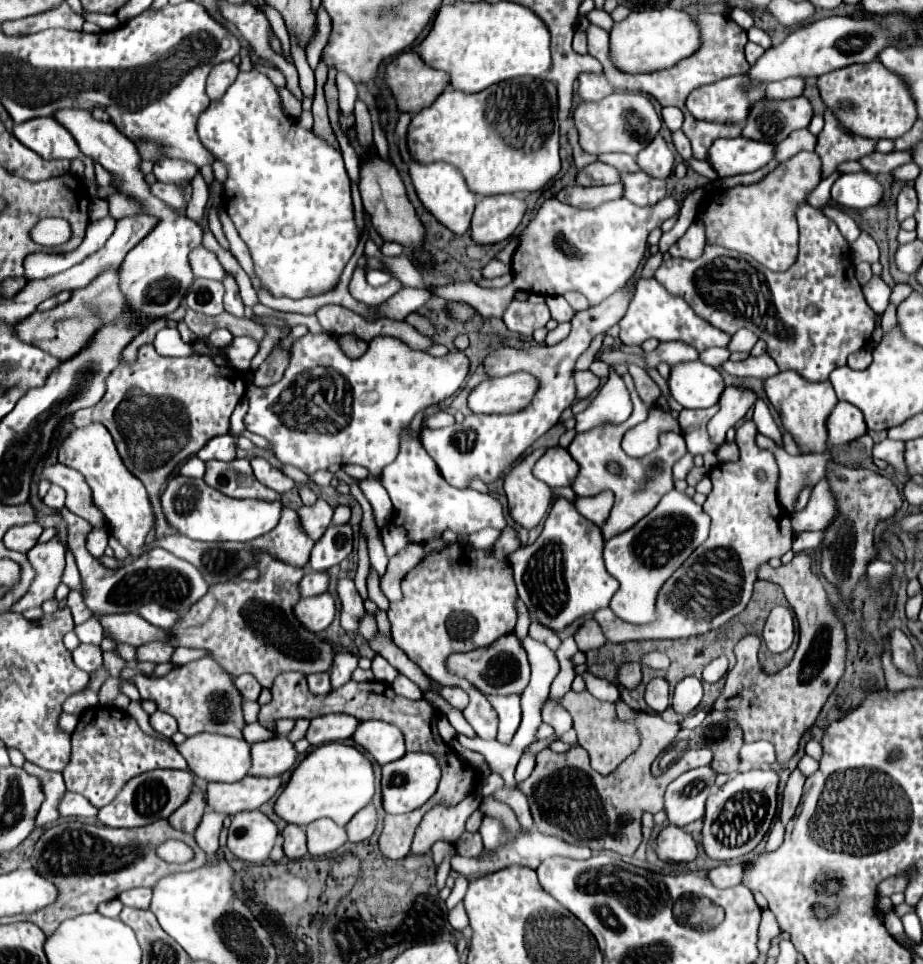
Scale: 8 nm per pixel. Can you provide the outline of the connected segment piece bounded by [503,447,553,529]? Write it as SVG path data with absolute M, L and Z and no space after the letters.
M543 447L535 449L511 467L503 479L509 499L509 515L525 529L533 529L545 517L553 501L551 487L533 475L533 465L544 453Z

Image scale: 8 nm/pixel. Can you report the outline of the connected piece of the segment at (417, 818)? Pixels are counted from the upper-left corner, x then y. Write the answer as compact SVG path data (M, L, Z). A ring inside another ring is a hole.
M429 801L405 815L387 815L383 831L379 835L379 849L387 859L401 859L409 853L415 827L421 823L425 811L429 811Z

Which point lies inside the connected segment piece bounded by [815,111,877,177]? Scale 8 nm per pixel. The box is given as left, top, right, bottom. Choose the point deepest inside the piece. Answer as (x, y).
(834, 145)

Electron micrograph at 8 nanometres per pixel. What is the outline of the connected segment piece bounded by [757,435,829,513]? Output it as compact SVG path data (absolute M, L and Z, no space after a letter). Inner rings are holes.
M757 435L757 443L775 453L775 459L777 459L777 465L779 465L777 499L779 499L781 507L787 513L791 513L793 505L797 501L797 495L805 487L813 487L825 477L825 465L829 461L829 453L797 455L797 457L791 457L791 461L789 461L787 451L777 447L769 437ZM789 467L791 467L791 471L789 471Z

